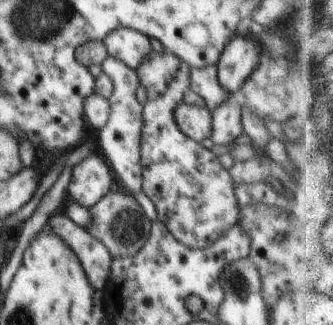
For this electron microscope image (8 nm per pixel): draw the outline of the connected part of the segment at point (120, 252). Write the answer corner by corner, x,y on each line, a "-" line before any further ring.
114,188
88,211
91,222
85,230
109,251
112,259
133,258
148,241
152,222
131,194

